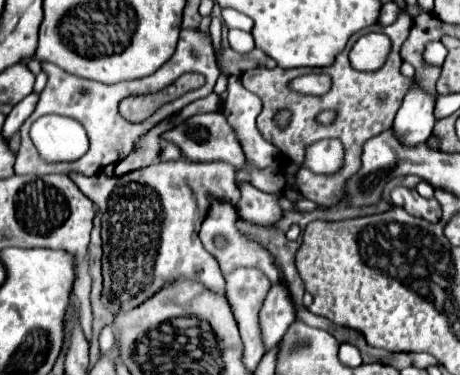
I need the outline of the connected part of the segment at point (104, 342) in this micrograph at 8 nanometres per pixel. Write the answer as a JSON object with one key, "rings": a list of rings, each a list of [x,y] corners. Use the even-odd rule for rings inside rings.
{"rings":[[[110,326],[104,327],[100,333],[99,342],[100,353],[102,355],[108,353],[116,344],[114,329]]]}

